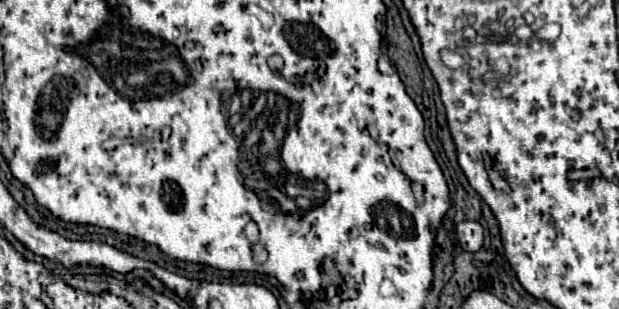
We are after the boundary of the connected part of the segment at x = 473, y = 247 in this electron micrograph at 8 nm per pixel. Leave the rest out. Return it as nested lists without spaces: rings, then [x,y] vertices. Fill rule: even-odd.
[[[463,221],[457,225],[457,239],[465,251],[479,251],[484,243],[484,230],[477,221]],[[465,225],[465,227],[463,227]]]

